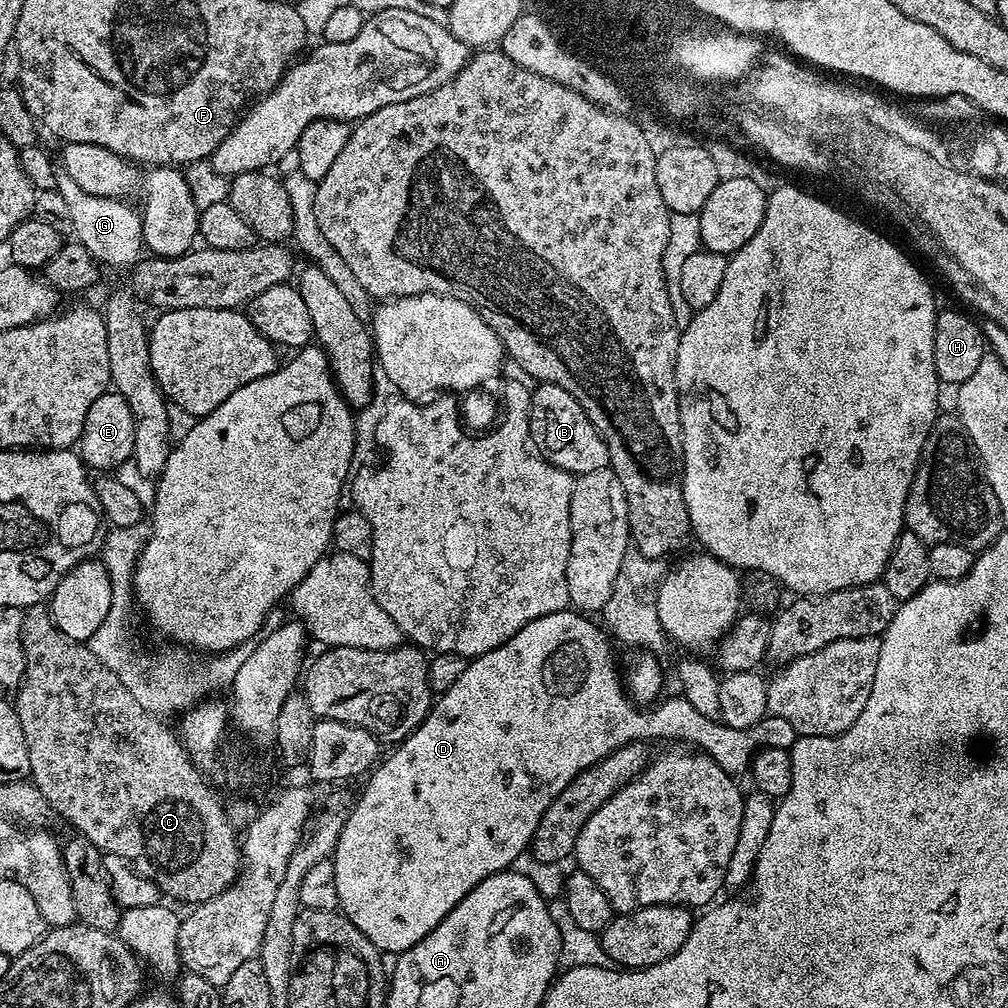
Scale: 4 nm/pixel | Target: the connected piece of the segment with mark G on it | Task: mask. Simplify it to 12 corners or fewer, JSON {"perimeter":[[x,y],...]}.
{"perimeter":[[66,174],[55,187],[75,239],[101,265],[141,259],[144,221],[115,196]]}

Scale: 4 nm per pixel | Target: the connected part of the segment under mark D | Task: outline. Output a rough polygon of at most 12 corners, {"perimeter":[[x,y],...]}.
{"perimeter":[[608,632],[469,659],[363,781],[339,911],[414,946],[644,712]]}

